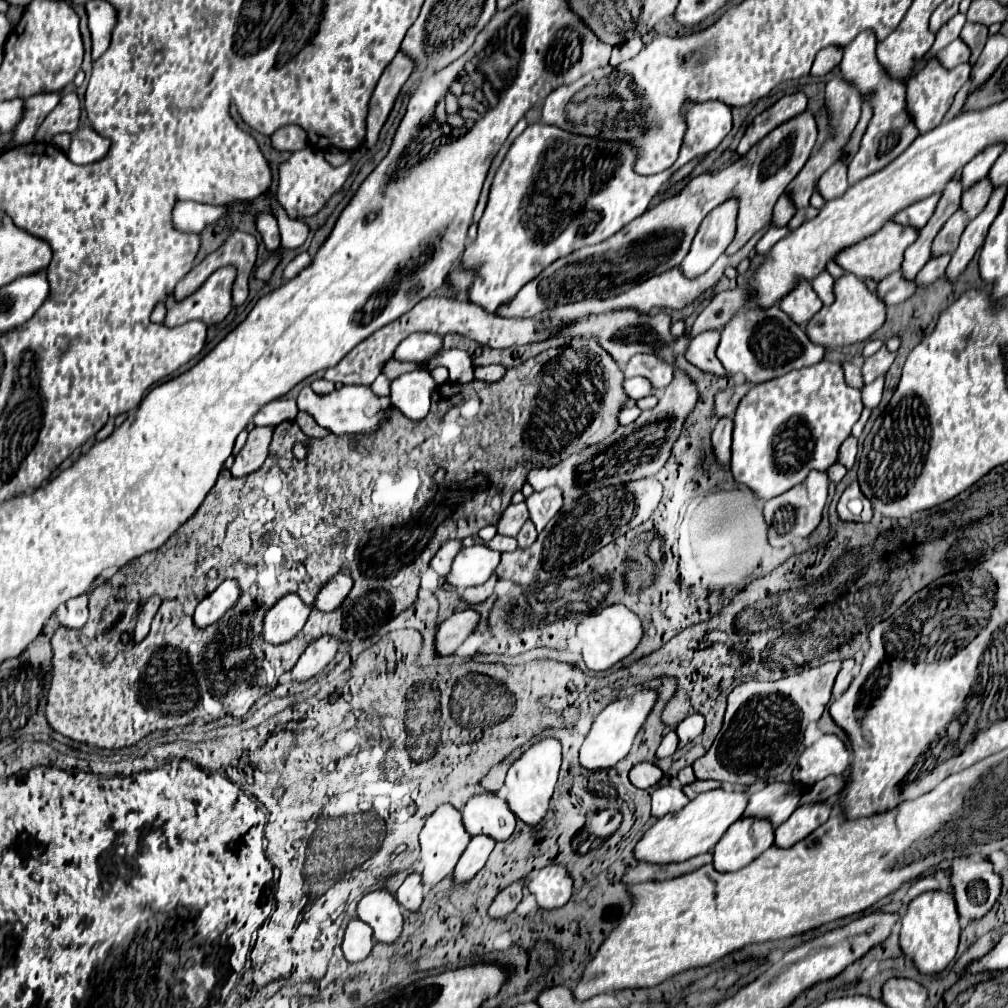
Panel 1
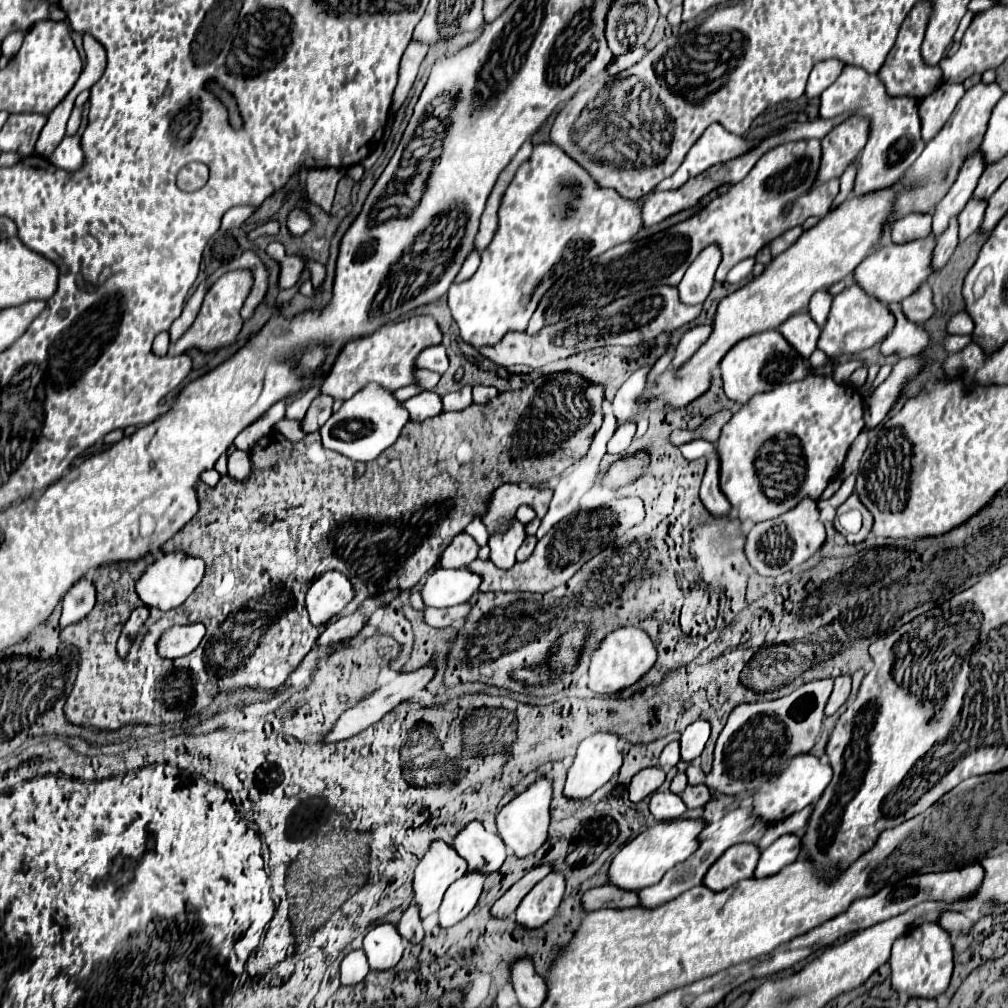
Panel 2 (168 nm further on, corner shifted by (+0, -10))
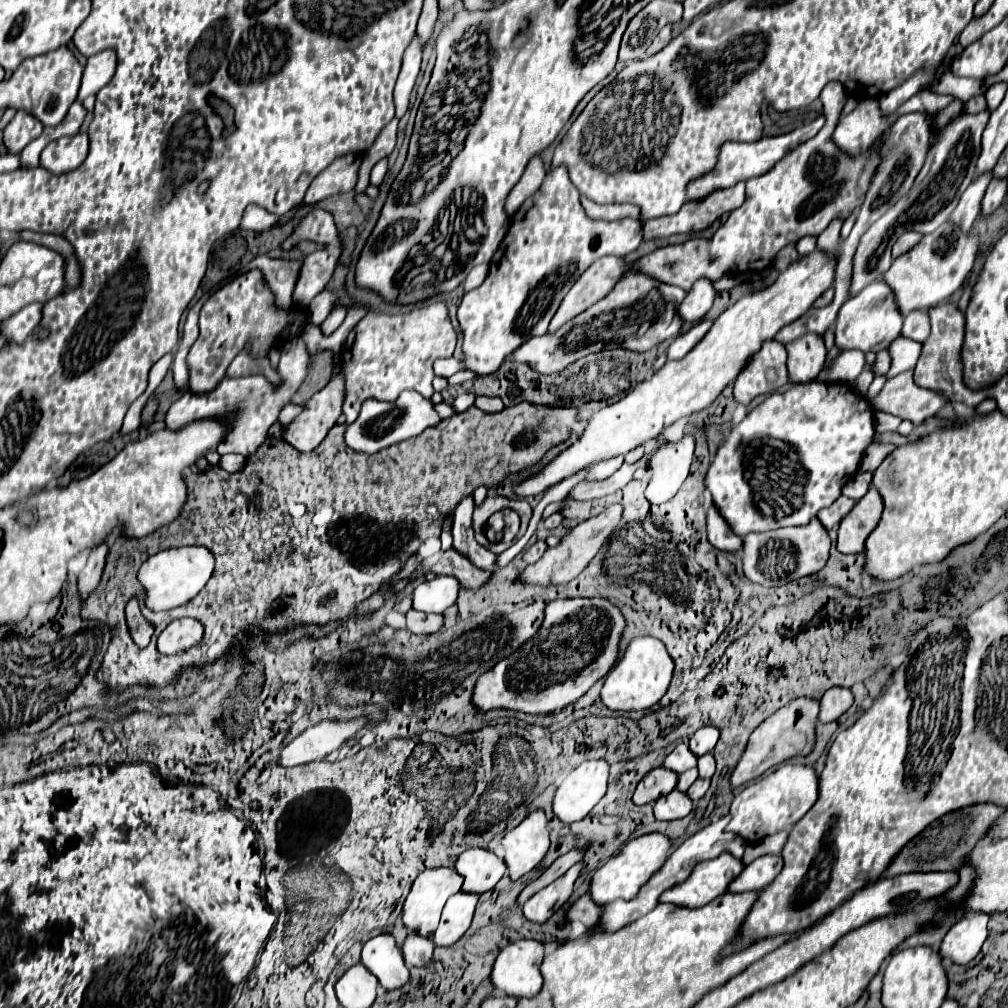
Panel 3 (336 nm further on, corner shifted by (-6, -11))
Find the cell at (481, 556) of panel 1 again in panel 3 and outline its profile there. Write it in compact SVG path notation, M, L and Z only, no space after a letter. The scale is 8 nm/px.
M430 577L414 589L412 609L422 613L442 613L456 601L456 595L458 595L458 579Z

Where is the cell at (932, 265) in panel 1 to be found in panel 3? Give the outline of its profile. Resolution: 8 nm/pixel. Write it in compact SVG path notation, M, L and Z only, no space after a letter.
M992 171L982 173L982 175L978 175L978 177L968 185L968 189L964 191L958 207L956 207L954 213L952 213L952 221L954 221L962 231L970 231L974 219L978 217L984 191L986 191L986 187L988 187L988 183L990 183L992 177L994 177Z

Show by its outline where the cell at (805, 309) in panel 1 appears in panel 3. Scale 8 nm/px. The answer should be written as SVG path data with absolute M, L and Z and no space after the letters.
M808 333L788 343L786 349L788 349L788 381L794 385L816 381L826 359L826 347L822 337Z

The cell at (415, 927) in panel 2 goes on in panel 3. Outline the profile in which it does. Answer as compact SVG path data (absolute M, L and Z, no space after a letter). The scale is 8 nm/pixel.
M410 933L406 937L406 943L402 947L404 953L404 961L410 967L426 967L432 961L432 951L434 951L434 943L430 937L420 937L416 933Z

